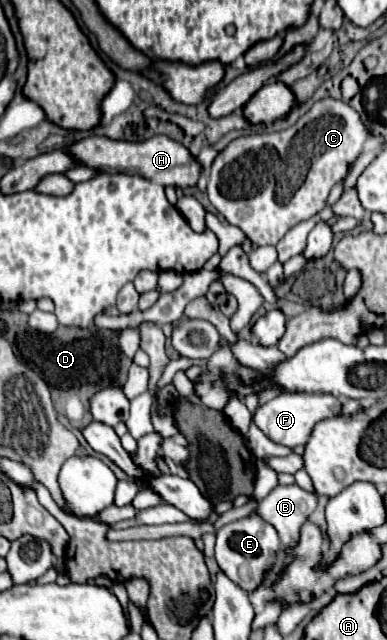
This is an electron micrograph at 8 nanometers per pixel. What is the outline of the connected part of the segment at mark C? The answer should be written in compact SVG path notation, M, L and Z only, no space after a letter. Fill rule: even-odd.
M322 99L294 127L230 141L210 167L206 193L218 213L240 227L252 243L276 245L288 229L326 207L330 189L346 177L348 165L358 159L368 135L360 115L348 103Z

